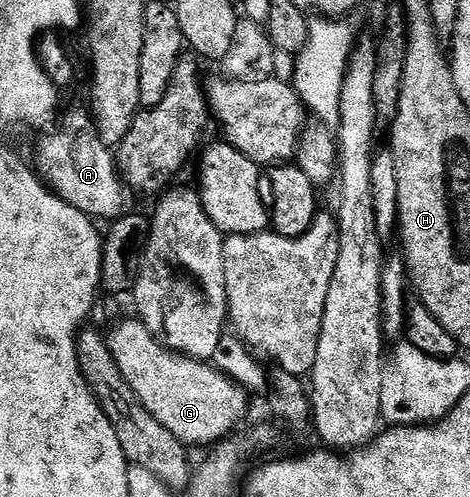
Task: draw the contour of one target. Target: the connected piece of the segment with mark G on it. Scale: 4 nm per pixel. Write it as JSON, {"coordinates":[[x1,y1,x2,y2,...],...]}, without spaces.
{"coordinates":[[132,319,107,332,107,343,119,374,127,380,127,386,135,390,135,398,147,406,155,422,171,430,171,434,186,446,212,446,224,440,244,418,249,408,250,393,212,363,165,348,149,333,143,321]]}

